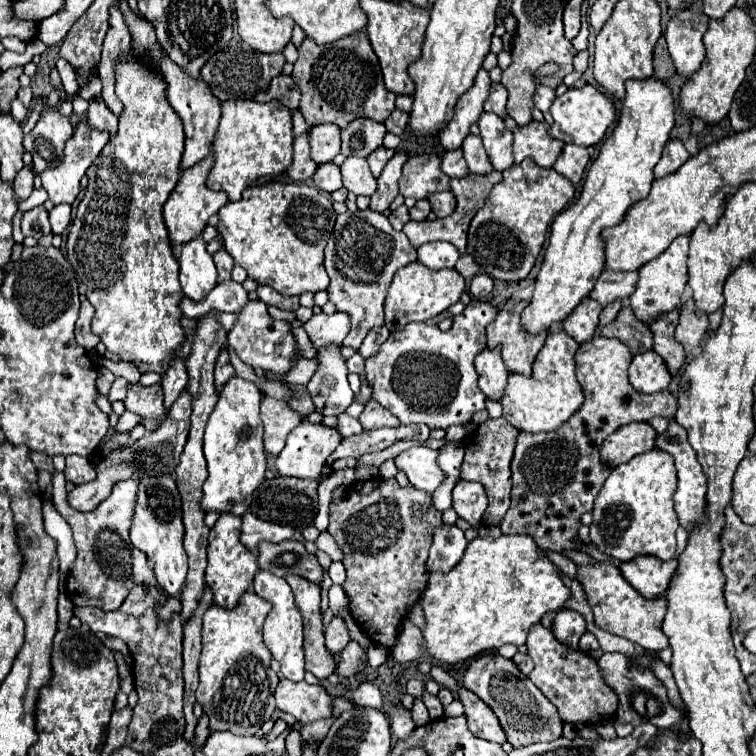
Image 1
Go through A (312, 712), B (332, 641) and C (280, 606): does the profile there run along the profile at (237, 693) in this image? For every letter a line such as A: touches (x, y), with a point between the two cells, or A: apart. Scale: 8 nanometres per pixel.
A: touches (273, 694)
B: apart
C: touches (264, 621)

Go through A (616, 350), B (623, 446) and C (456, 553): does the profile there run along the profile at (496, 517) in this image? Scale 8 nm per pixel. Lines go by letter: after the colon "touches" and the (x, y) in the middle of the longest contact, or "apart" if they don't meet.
A: touches (510, 478)
B: apart
C: apart

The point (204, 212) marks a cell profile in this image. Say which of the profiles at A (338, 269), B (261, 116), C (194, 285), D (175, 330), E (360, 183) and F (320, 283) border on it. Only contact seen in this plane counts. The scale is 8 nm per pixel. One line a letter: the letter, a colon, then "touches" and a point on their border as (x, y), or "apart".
A: apart
B: touches (207, 176)
C: touches (191, 240)
D: touches (162, 211)
E: apart
F: touches (221, 207)

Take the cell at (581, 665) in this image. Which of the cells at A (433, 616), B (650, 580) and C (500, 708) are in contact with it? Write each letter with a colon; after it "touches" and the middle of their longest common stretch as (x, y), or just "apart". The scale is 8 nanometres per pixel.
A: touches (529, 630)
B: apart
C: touches (547, 699)

